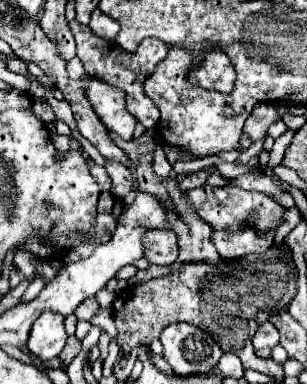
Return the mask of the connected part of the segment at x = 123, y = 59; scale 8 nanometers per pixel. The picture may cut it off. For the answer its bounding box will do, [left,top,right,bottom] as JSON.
[69,19,167,129]

